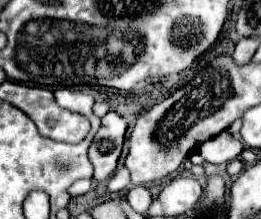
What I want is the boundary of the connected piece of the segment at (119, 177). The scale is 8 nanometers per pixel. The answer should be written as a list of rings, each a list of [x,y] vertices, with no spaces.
[[[117,167],[113,177],[107,181],[109,191],[125,191],[129,185],[131,185],[131,179],[129,179],[129,171],[125,167]]]

